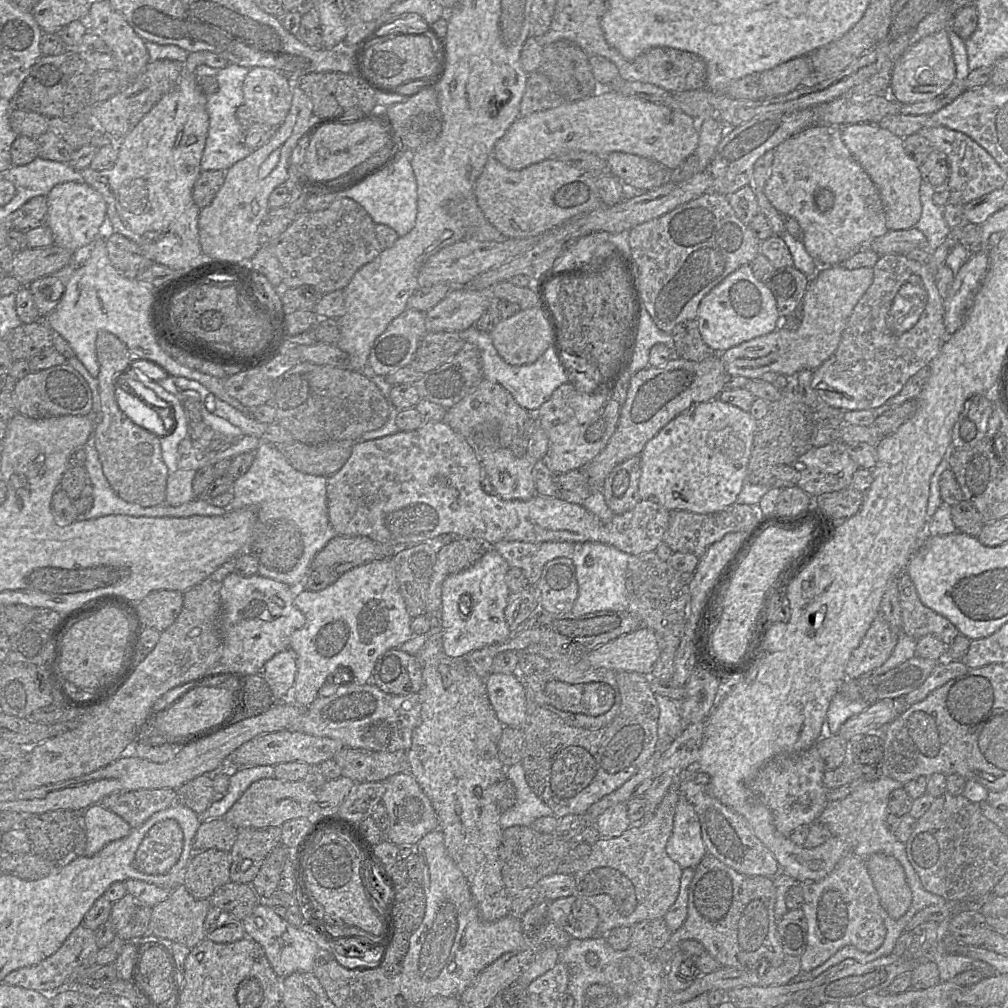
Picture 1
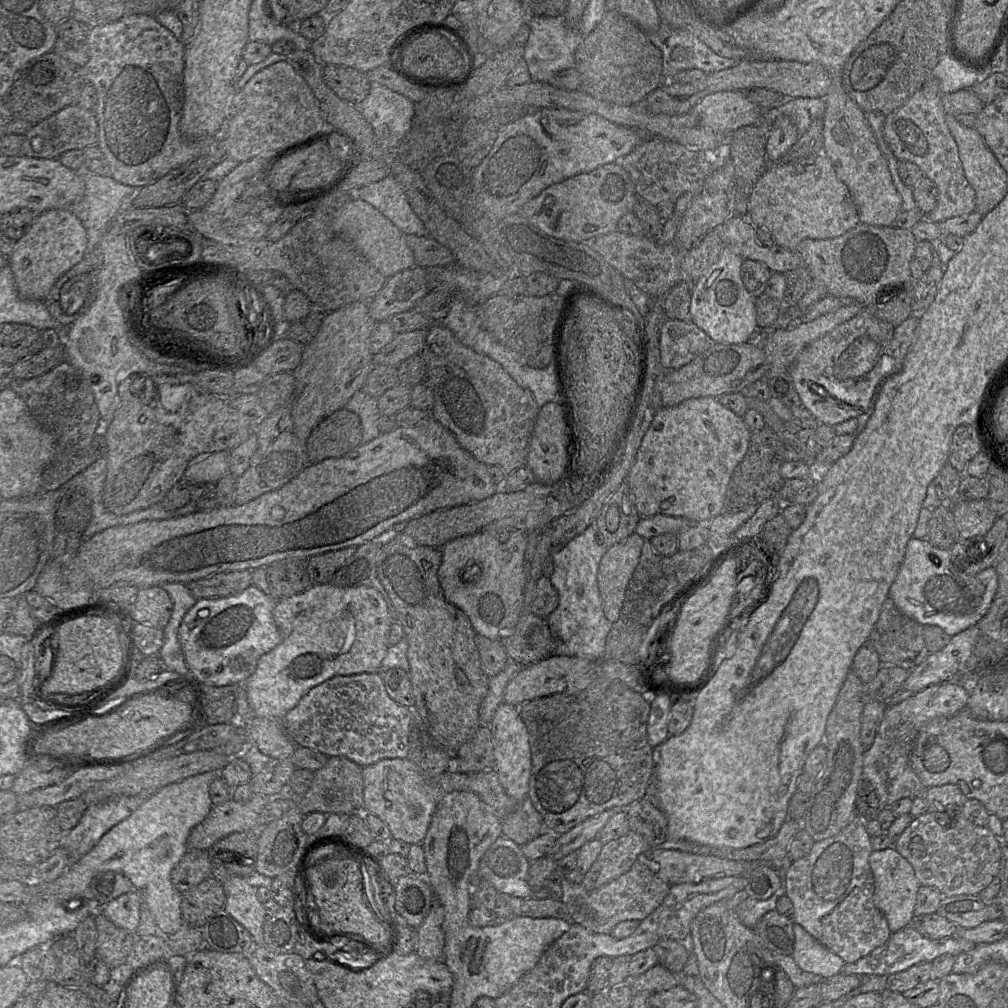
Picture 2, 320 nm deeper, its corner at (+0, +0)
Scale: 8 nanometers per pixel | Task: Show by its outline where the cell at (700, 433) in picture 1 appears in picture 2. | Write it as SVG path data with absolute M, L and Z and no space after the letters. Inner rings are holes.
M690 398L657 410L626 479L641 518L663 514L698 522L723 512L729 480L748 450L752 431L718 398Z

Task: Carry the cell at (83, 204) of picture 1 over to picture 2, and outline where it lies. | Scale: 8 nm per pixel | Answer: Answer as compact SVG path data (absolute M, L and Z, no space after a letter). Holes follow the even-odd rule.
M69 209L36 213L26 233L8 247L8 263L20 297L44 301L55 282L83 259L87 243L82 222Z

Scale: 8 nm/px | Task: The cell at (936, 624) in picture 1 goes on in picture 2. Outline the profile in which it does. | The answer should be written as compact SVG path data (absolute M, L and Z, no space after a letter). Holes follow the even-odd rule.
M890 596L882 605L879 618L873 626L869 639L878 653L882 665L896 665L911 671L929 654L924 640L924 625L900 612Z

